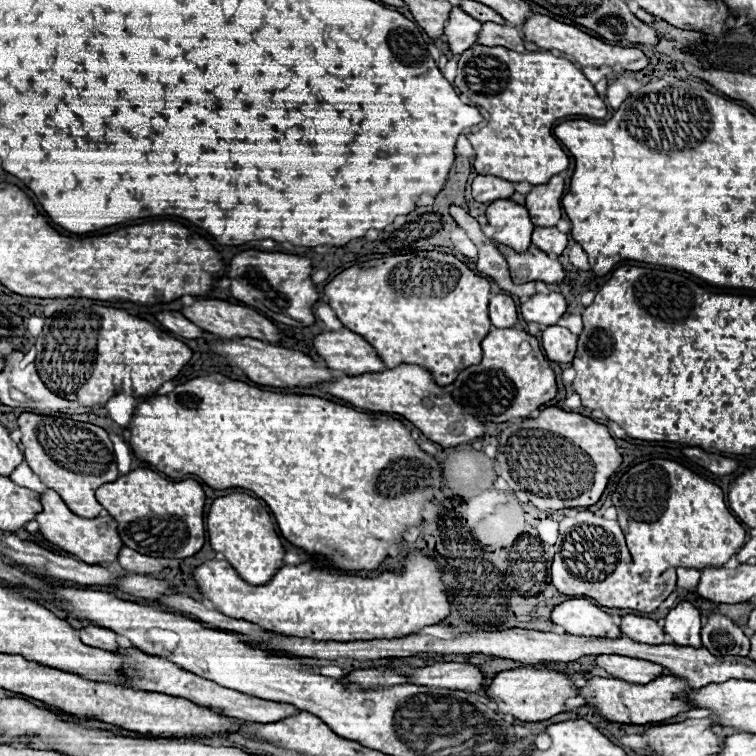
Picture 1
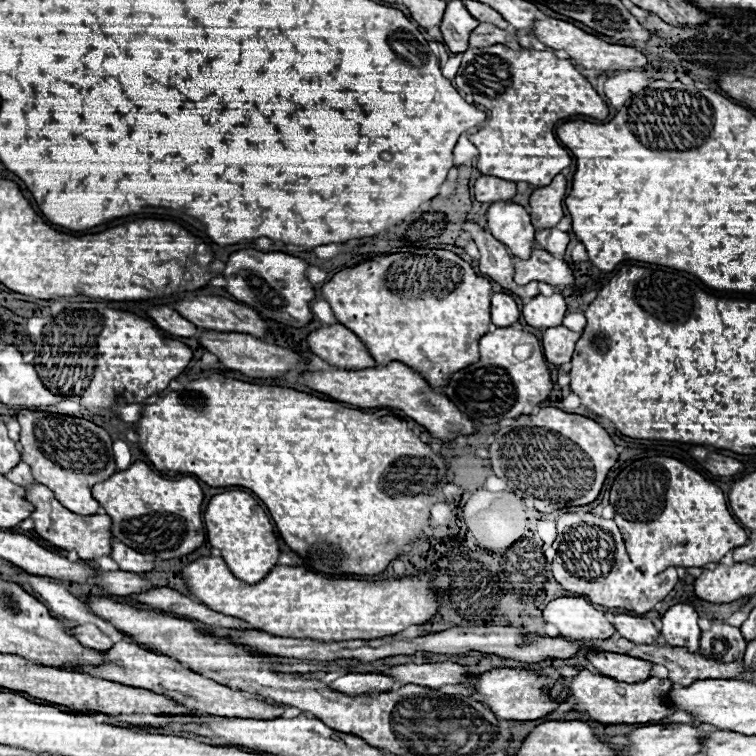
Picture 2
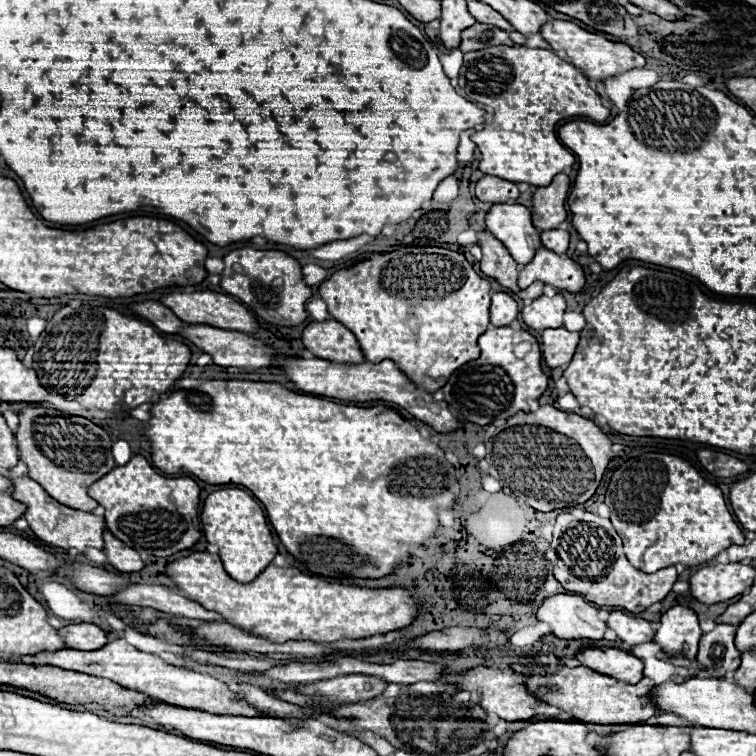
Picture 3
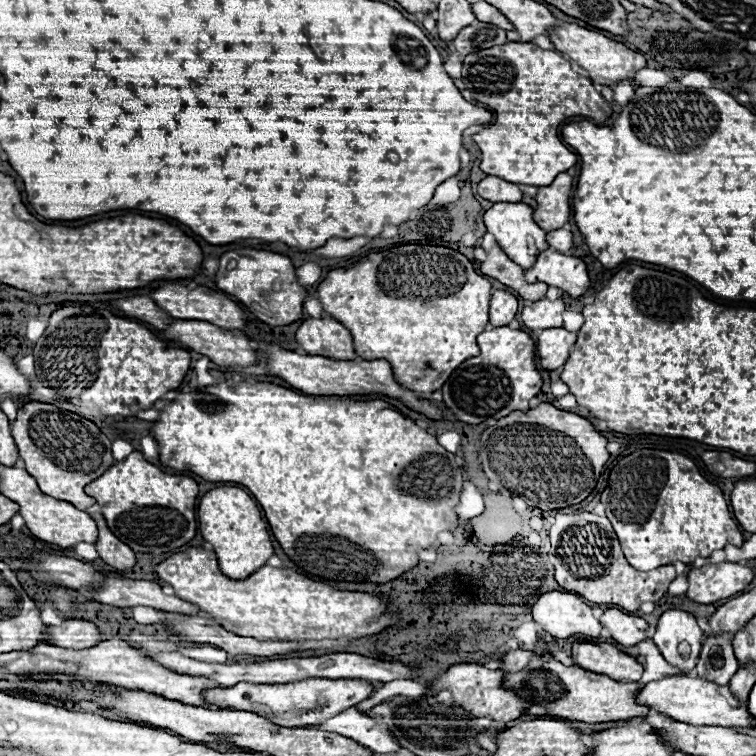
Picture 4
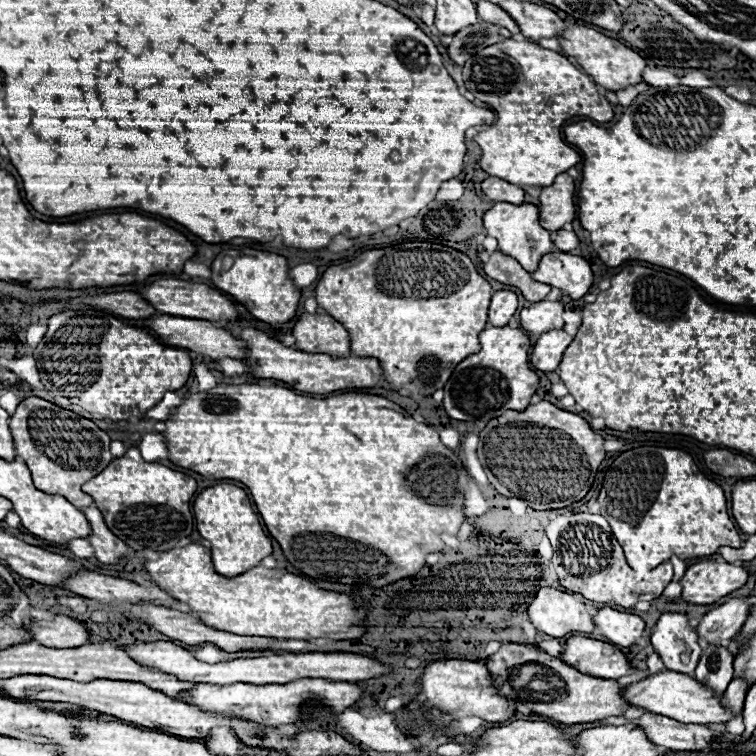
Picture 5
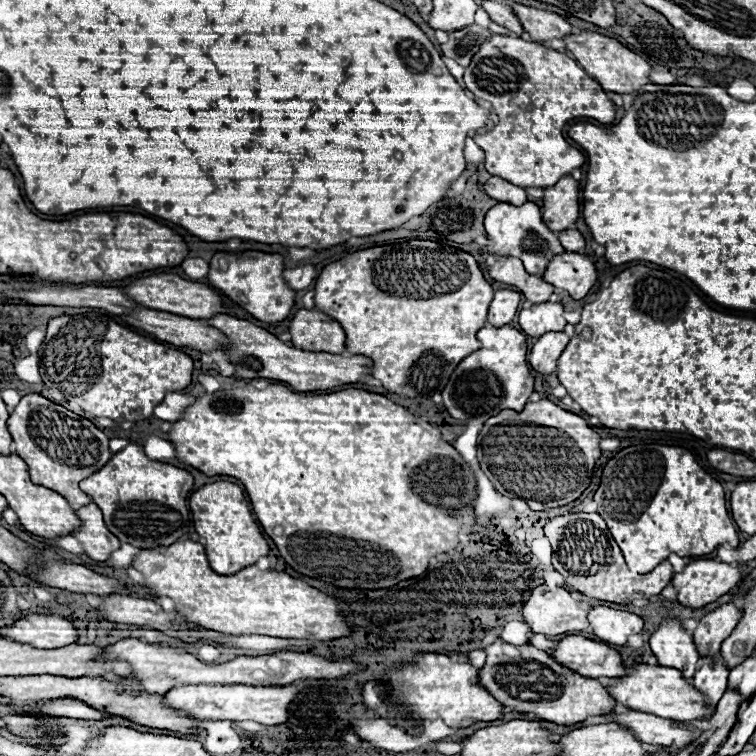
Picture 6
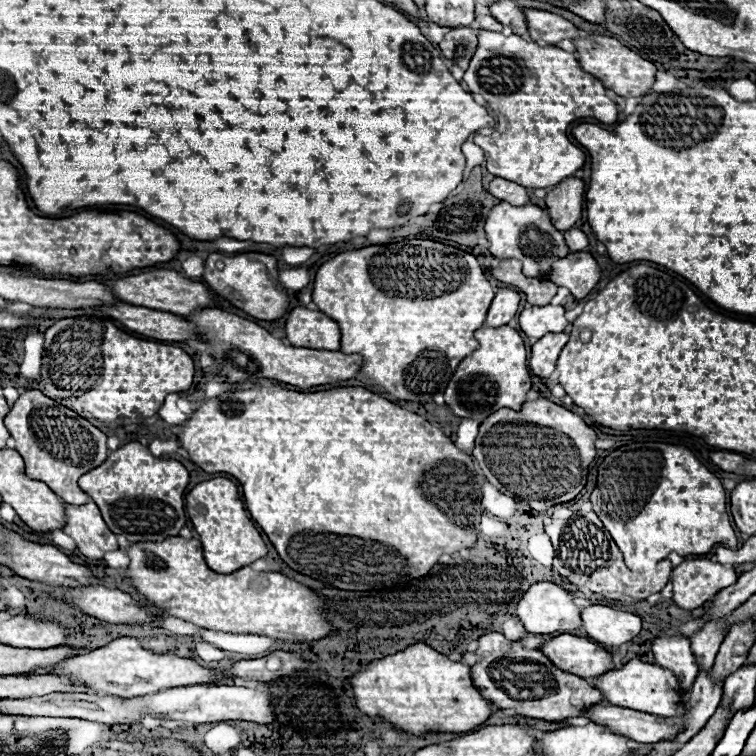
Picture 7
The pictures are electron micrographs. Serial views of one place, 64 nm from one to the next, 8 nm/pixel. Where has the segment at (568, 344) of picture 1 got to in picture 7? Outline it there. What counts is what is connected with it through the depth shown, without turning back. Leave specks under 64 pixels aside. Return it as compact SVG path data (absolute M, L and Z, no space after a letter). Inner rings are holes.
M546 334L530 350L530 368L540 378L550 378L556 370L556 360L568 342L568 334Z

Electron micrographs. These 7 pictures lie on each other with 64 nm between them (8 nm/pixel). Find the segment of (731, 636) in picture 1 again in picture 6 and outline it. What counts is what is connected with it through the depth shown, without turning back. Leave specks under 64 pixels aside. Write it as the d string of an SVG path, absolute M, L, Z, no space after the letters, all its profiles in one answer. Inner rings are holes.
M720 654L712 658L702 658L700 666L694 674L694 688L708 698L708 706L716 708L718 700L726 692L728 686L728 668L720 662Z

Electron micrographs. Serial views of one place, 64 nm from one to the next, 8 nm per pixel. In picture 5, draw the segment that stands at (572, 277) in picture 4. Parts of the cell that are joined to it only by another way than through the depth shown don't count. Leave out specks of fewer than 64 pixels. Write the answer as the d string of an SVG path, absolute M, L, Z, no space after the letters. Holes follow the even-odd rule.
M550 252L542 258L538 272L534 272L532 278L560 288L572 300L578 300L592 286L592 268L590 262L582 256L568 252Z

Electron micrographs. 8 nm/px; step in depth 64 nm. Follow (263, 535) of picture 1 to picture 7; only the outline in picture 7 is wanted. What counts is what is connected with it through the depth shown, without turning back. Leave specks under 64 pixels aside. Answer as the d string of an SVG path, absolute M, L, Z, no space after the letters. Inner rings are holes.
M212 478L200 482L186 494L186 512L194 524L194 530L200 534L204 560L218 574L232 574L242 566L264 558L268 552L256 524L244 508L246 506L240 500L236 484L228 478Z

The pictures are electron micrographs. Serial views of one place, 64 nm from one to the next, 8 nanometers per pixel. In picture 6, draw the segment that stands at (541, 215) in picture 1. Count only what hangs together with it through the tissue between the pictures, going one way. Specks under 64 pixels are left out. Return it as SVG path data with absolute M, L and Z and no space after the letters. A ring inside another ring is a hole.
M564 176L554 188L544 190L542 218L550 230L562 232L580 218L580 184L578 180Z

